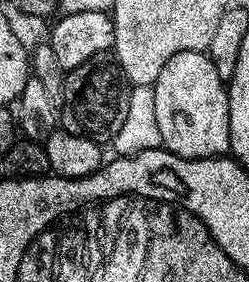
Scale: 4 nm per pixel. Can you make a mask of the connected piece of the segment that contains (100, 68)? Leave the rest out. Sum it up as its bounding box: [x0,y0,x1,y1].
[57,60,129,144]

